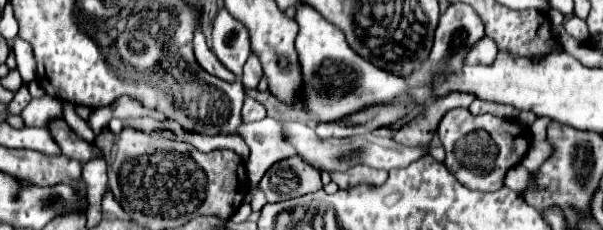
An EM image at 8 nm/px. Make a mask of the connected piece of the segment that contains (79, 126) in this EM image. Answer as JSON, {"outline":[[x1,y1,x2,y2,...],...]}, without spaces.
{"outline":[[64,103,64,121,68,123,68,127,78,135,78,137,84,137,86,141,94,141,94,131,90,129,90,125,80,119,76,113,74,113,74,105,72,103]]}

